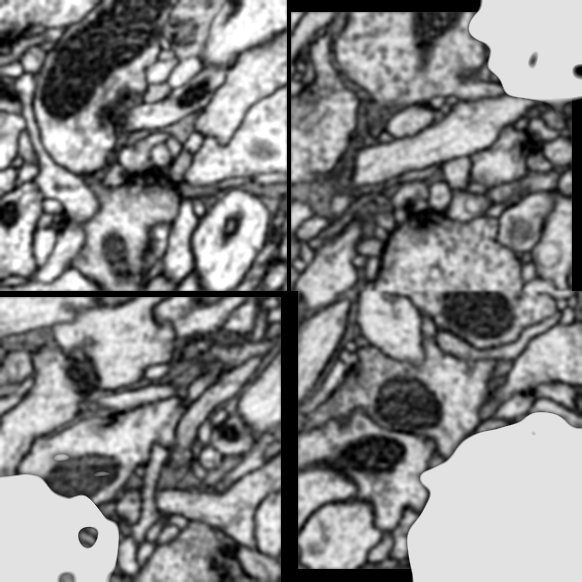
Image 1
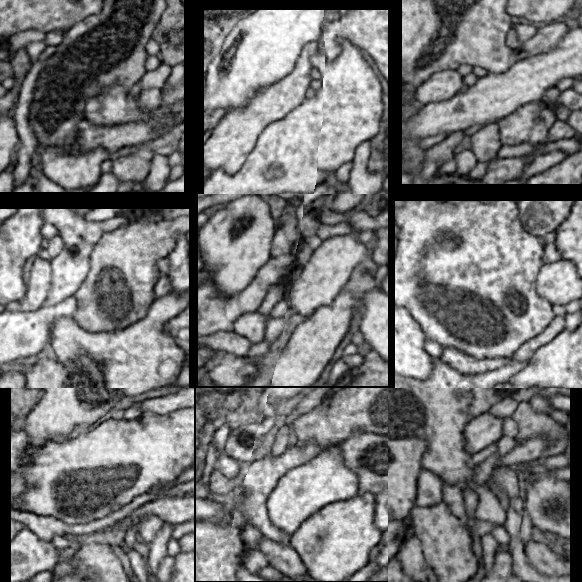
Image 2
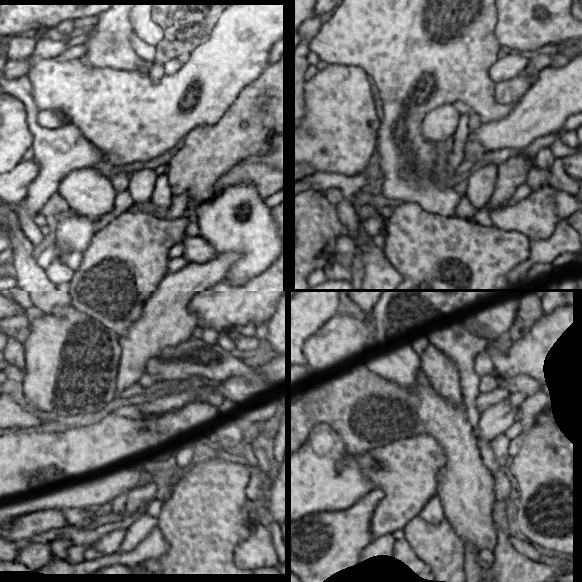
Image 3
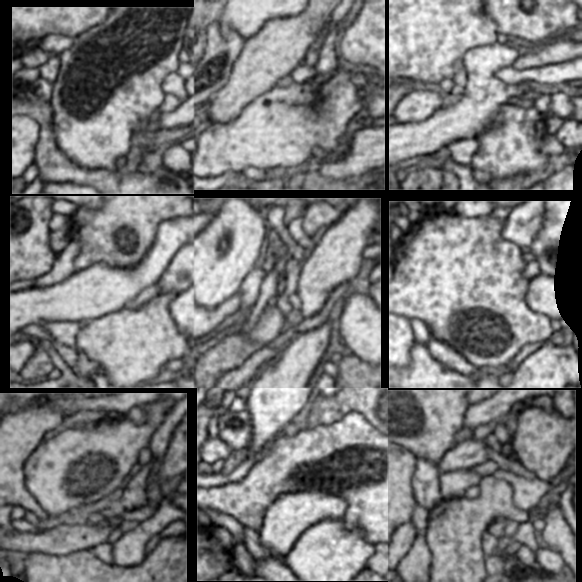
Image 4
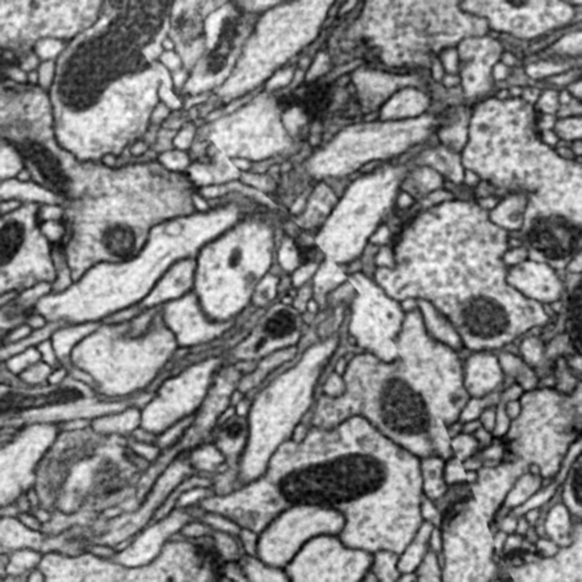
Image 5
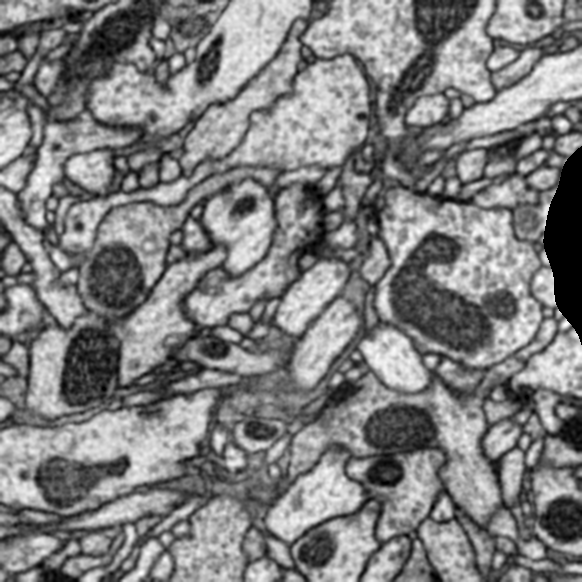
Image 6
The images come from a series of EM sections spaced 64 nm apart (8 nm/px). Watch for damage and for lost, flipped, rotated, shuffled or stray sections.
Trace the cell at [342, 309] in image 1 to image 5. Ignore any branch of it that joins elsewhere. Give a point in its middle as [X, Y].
[280, 408]

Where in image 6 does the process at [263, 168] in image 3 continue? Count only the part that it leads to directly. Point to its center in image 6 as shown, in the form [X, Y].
[122, 269]

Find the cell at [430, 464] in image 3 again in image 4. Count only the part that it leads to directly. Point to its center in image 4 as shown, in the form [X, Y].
[382, 477]

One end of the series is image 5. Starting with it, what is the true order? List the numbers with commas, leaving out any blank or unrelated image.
5, 4, 1, 2, 6, 3

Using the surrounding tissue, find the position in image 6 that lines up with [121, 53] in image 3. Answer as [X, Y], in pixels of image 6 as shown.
[128, 44]

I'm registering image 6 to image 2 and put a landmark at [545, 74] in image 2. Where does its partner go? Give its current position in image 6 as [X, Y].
[530, 96]

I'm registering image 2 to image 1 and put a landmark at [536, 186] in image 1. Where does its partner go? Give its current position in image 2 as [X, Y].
[561, 152]

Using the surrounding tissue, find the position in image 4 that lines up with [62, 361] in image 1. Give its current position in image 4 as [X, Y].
[81, 357]

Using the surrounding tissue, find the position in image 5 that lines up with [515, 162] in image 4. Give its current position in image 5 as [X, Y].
[509, 158]

